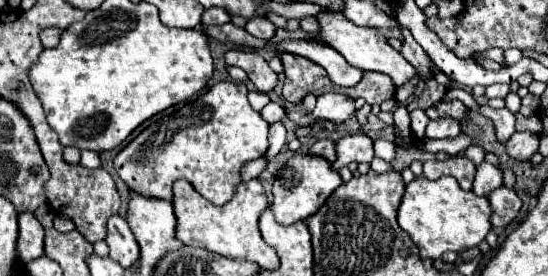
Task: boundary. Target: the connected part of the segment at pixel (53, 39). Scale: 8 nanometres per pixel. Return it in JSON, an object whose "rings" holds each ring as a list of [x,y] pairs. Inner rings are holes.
{"rings":[[[47,27],[41,31],[41,45],[43,47],[55,47],[59,43],[59,35],[61,35],[61,29],[55,29],[55,27]]]}

